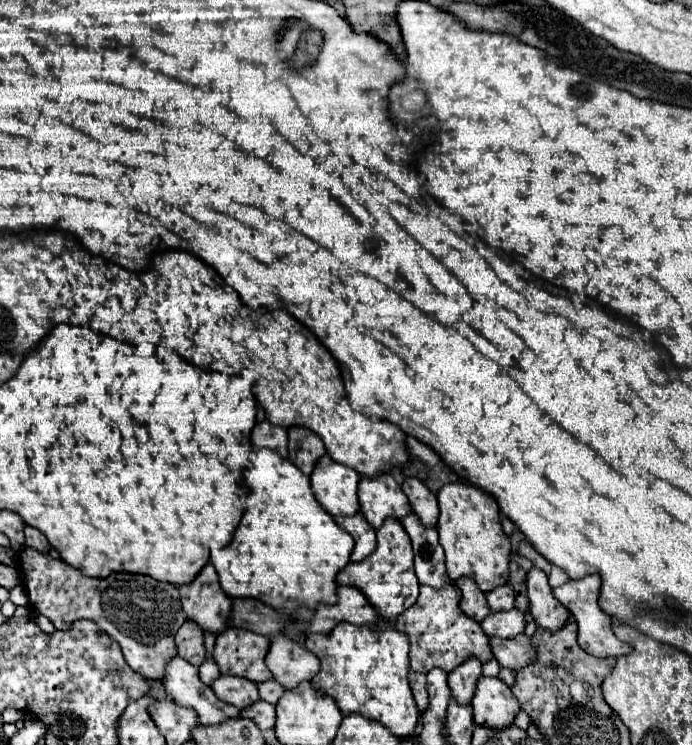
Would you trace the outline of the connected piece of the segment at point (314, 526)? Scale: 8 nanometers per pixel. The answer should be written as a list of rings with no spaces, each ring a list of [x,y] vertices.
[[[254,449],[254,451],[252,451],[252,459],[250,459],[248,467],[244,469],[244,483],[248,485],[248,491],[250,491],[250,493],[248,493],[248,509],[246,509],[246,513],[242,515],[240,525],[236,527],[234,537],[232,537],[232,541],[228,543],[228,547],[224,547],[220,553],[216,553],[216,555],[210,557],[210,563],[216,567],[216,573],[218,573],[218,577],[220,577],[220,585],[222,585],[222,589],[224,589],[224,593],[230,595],[230,597],[254,597],[254,599],[258,599],[258,597],[262,597],[262,595],[268,595],[268,599],[264,599],[264,603],[268,603],[268,605],[272,605],[272,607],[276,607],[276,609],[280,609],[280,611],[286,611],[288,615],[292,615],[292,617],[290,617],[292,621],[308,621],[308,619],[314,615],[316,605],[320,605],[320,603],[336,603],[336,575],[338,575],[338,571],[350,561],[350,553],[352,553],[352,549],[354,549],[354,541],[352,541],[352,537],[350,537],[344,529],[340,529],[340,527],[334,523],[334,517],[328,515],[328,511],[324,511],[324,507],[320,507],[320,503],[318,503],[316,497],[312,495],[310,477],[304,475],[294,463],[290,463],[290,461],[284,459],[284,457],[280,457],[276,451],[256,451],[256,449]]]

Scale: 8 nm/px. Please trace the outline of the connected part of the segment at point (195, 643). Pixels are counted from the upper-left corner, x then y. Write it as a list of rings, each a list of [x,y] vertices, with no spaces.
[[[186,621],[178,633],[174,635],[174,643],[178,649],[178,655],[184,657],[192,665],[200,665],[206,659],[204,653],[204,633],[198,629],[194,621]]]

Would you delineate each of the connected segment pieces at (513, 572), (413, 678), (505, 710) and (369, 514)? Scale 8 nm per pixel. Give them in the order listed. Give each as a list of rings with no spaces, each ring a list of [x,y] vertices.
[[[522,555],[510,557],[510,585],[516,591],[516,607],[524,613],[528,613],[528,597],[526,597],[526,573],[532,569],[532,561]]]
[[[410,671],[410,675],[408,675],[408,681],[410,681],[412,693],[414,693],[416,705],[418,705],[420,713],[424,713],[424,711],[428,709],[428,705],[430,705],[430,703],[428,703],[428,693],[426,693],[426,675]]]
[[[480,677],[472,697],[472,709],[478,725],[502,729],[514,721],[520,703],[512,695],[510,687],[498,677]]]
[[[390,473],[362,477],[358,485],[358,499],[362,515],[374,529],[378,529],[386,517],[404,519],[412,511],[408,497]]]

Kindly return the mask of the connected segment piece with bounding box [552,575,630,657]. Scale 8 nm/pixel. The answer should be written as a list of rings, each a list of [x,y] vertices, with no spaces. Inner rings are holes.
[[[588,575],[588,577],[578,579],[578,581],[566,581],[564,585],[552,589],[552,593],[574,615],[574,619],[578,623],[578,643],[580,643],[580,647],[584,647],[584,651],[588,651],[594,657],[628,655],[630,645],[626,645],[626,643],[622,643],[622,641],[618,641],[614,637],[614,633],[612,633],[612,617],[598,607],[600,575]]]

